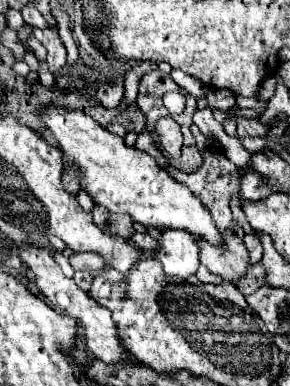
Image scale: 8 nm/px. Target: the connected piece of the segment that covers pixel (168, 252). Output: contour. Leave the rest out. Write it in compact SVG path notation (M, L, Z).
M178 228L162 230L156 250L150 253L142 250L131 238L127 242L140 252L140 260L149 258L160 260L168 276L188 278L190 274L196 272L200 264L198 246L192 240L192 234L188 234L186 230L178 230Z

